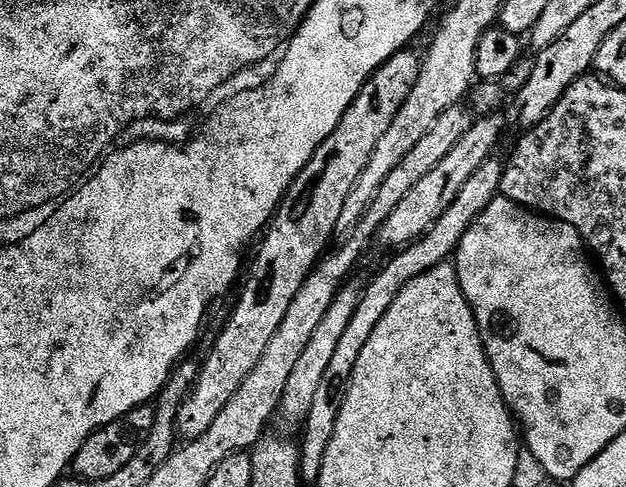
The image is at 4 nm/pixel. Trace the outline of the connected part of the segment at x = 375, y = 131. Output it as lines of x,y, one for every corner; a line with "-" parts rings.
411,48
400,50
371,74
340,124
322,142
321,148
290,186
287,197
275,211
274,218
258,243
255,271
247,283
242,283
244,286
239,294
239,303
224,324
207,360
202,361
199,379
190,397
179,409
176,429
180,439
200,438
209,432
209,428
213,428
213,422
217,416
221,416
225,404
233,400
241,384
245,384
249,372
257,368
269,340
273,340
277,328
281,328
281,320
285,320
289,304
293,304
297,292
301,292
301,284
305,284
320,258
328,253
332,245
331,237
336,237
337,220
341,220
341,211
349,193
368,166
378,141
389,132
393,119
399,114
420,76
422,59
413,51

